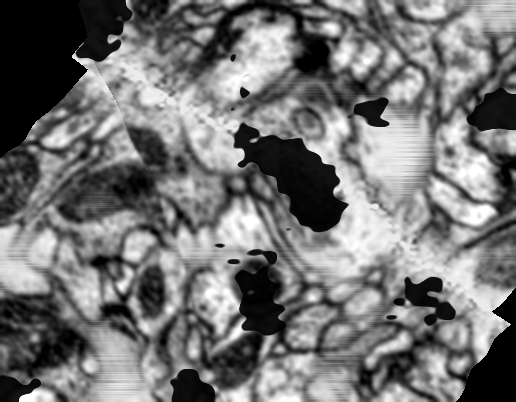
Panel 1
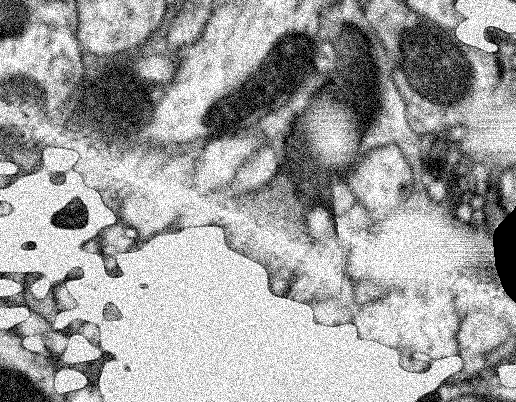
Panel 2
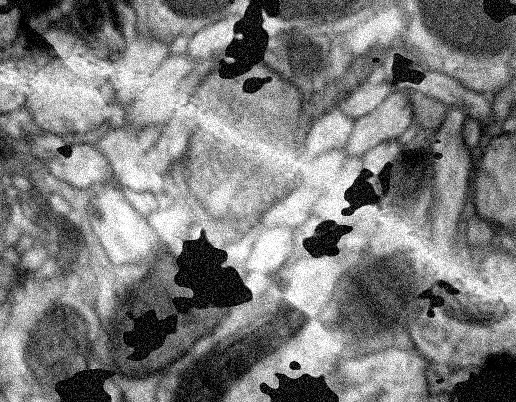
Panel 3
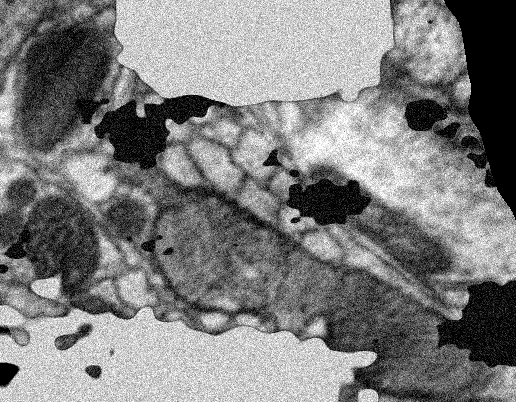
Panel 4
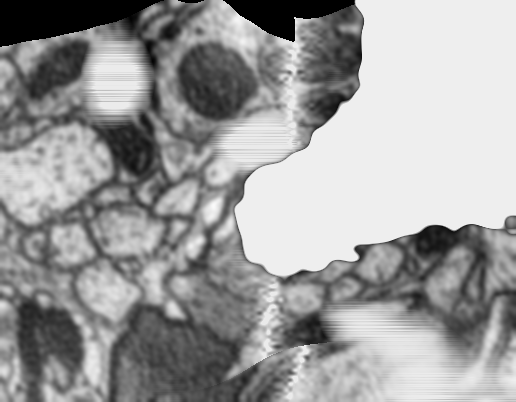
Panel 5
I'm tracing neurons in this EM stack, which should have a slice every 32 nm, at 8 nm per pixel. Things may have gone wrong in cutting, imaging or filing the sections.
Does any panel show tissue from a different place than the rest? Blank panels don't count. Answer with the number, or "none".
1

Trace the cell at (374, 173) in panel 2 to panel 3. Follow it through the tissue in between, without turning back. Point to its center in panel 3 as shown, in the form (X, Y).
(120, 230)

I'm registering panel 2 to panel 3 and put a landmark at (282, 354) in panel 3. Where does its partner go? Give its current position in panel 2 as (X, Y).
(221, 88)

